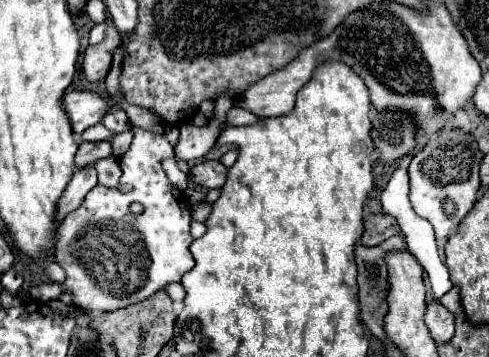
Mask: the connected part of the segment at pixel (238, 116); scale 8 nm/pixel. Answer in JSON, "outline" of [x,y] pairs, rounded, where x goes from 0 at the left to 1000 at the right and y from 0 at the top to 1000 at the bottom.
{"outline":[[[476,300],[468,317],[464,317],[464,350],[517,350],[526,345],[530,328],[513,311],[501,311],[493,300]]]}

